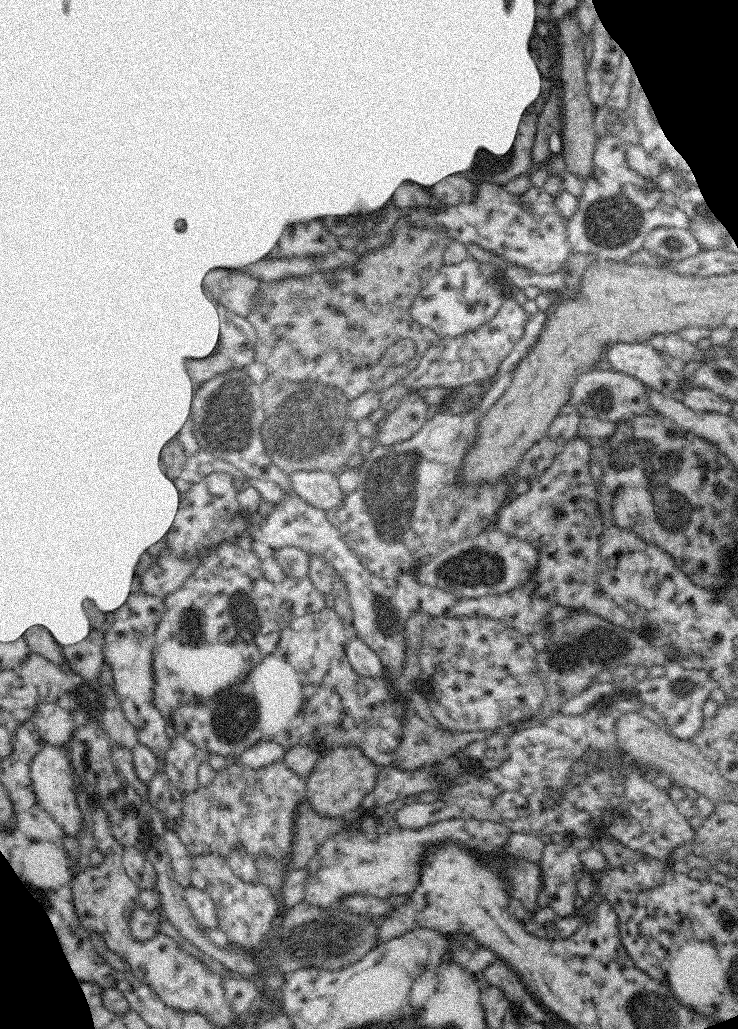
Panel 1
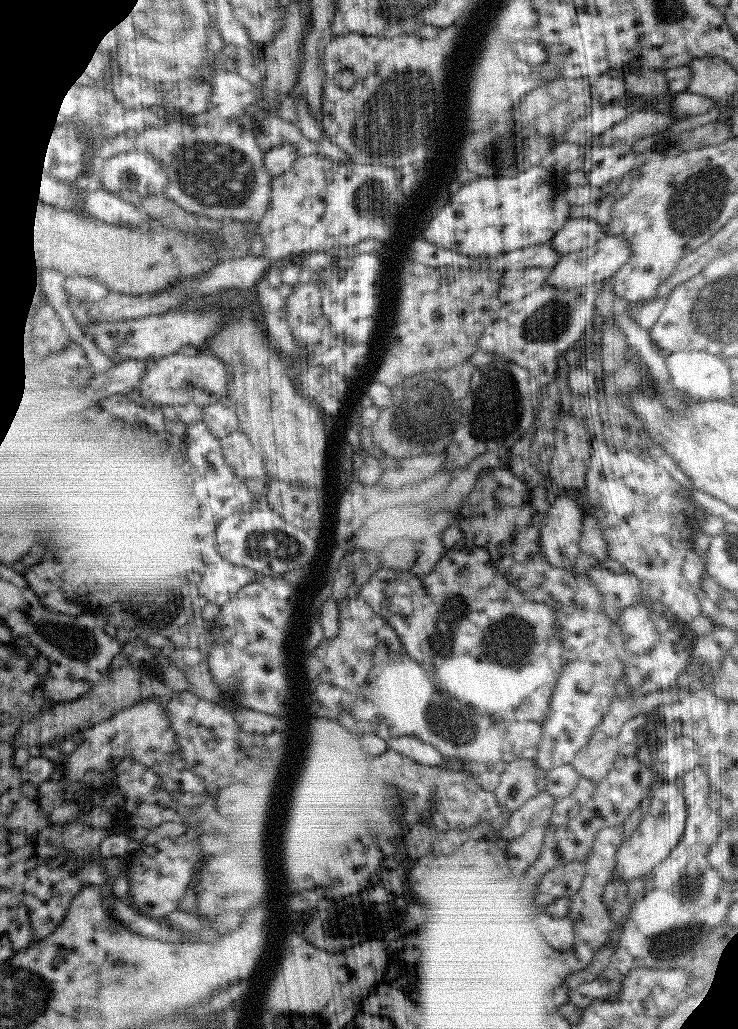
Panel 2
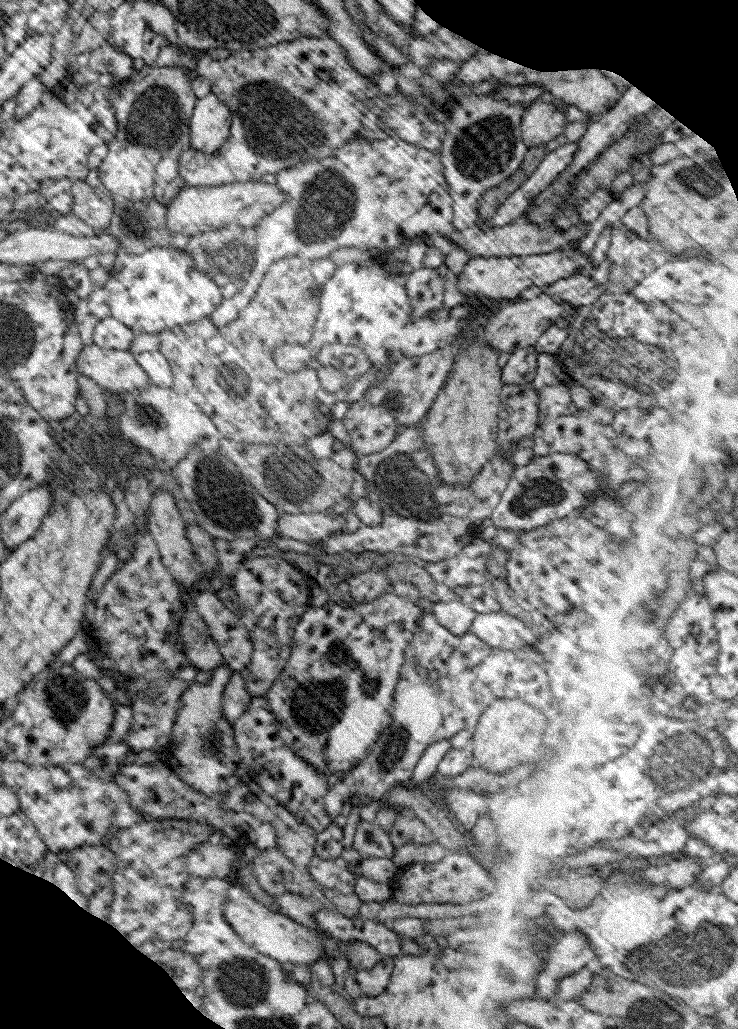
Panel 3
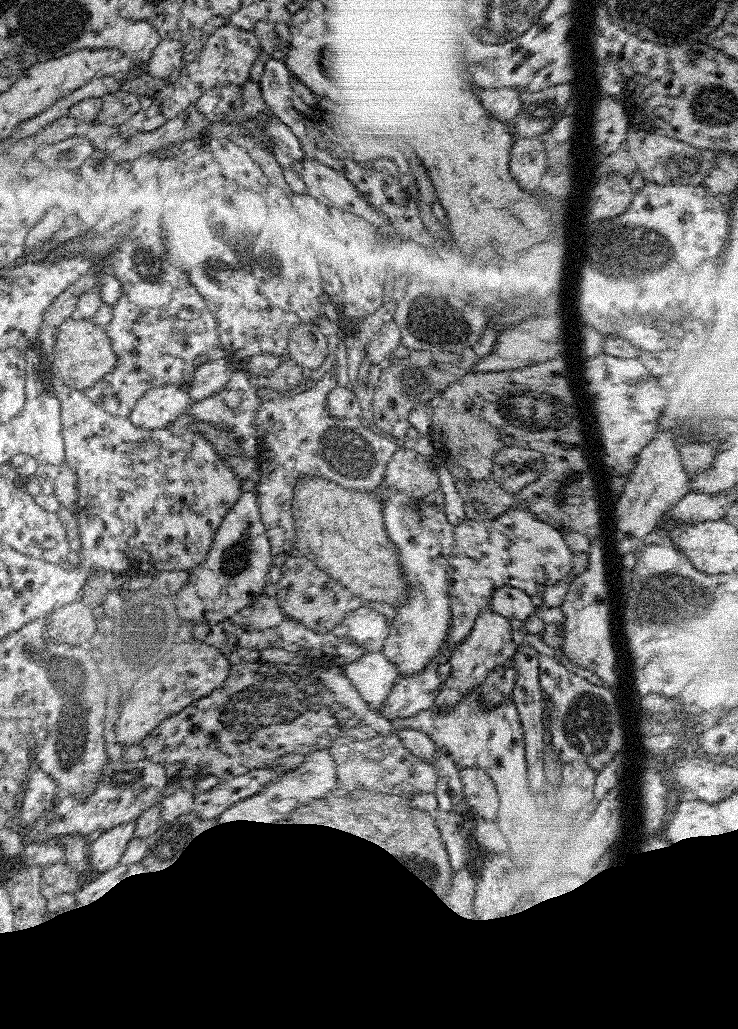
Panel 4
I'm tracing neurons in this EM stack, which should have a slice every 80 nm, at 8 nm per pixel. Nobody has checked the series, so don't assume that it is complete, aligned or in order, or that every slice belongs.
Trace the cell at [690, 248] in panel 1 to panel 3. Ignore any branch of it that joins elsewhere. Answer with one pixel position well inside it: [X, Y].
[540, 122]

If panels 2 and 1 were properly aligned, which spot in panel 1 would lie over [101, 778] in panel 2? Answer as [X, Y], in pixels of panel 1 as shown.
[625, 806]

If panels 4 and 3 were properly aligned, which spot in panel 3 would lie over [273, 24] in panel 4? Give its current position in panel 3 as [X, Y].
[91, 776]

